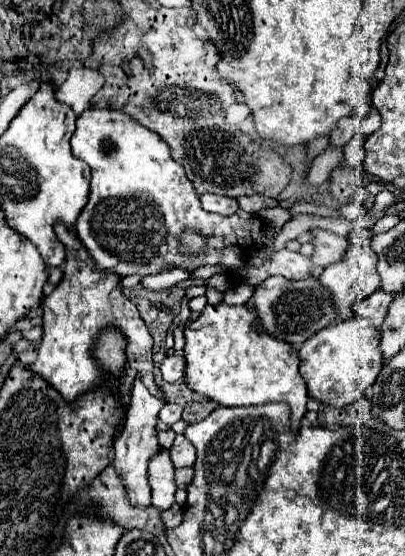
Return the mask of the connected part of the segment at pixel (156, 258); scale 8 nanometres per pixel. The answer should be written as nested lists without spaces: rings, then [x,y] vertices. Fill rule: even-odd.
[[[86,108],[76,120],[76,130],[72,134],[70,144],[72,154],[84,160],[92,168],[88,204],[84,206],[80,218],[76,220],[76,232],[86,250],[90,252],[90,256],[96,260],[98,268],[116,272],[120,276],[128,274],[148,276],[160,272],[166,264],[174,264],[176,268],[186,270],[196,270],[198,266],[204,264],[224,264],[228,270],[236,272],[244,268],[244,264],[248,262],[246,256],[250,242],[252,242],[250,254],[254,254],[258,248],[268,246],[266,226],[262,220],[256,218],[256,214],[248,214],[244,210],[238,210],[232,216],[206,212],[184,168],[176,164],[176,160],[172,160],[168,144],[156,132],[144,128],[128,114],[112,108]],[[188,226],[198,226],[198,234],[204,236],[206,248],[202,256],[184,256],[180,252],[180,236],[182,232],[188,230]]]

